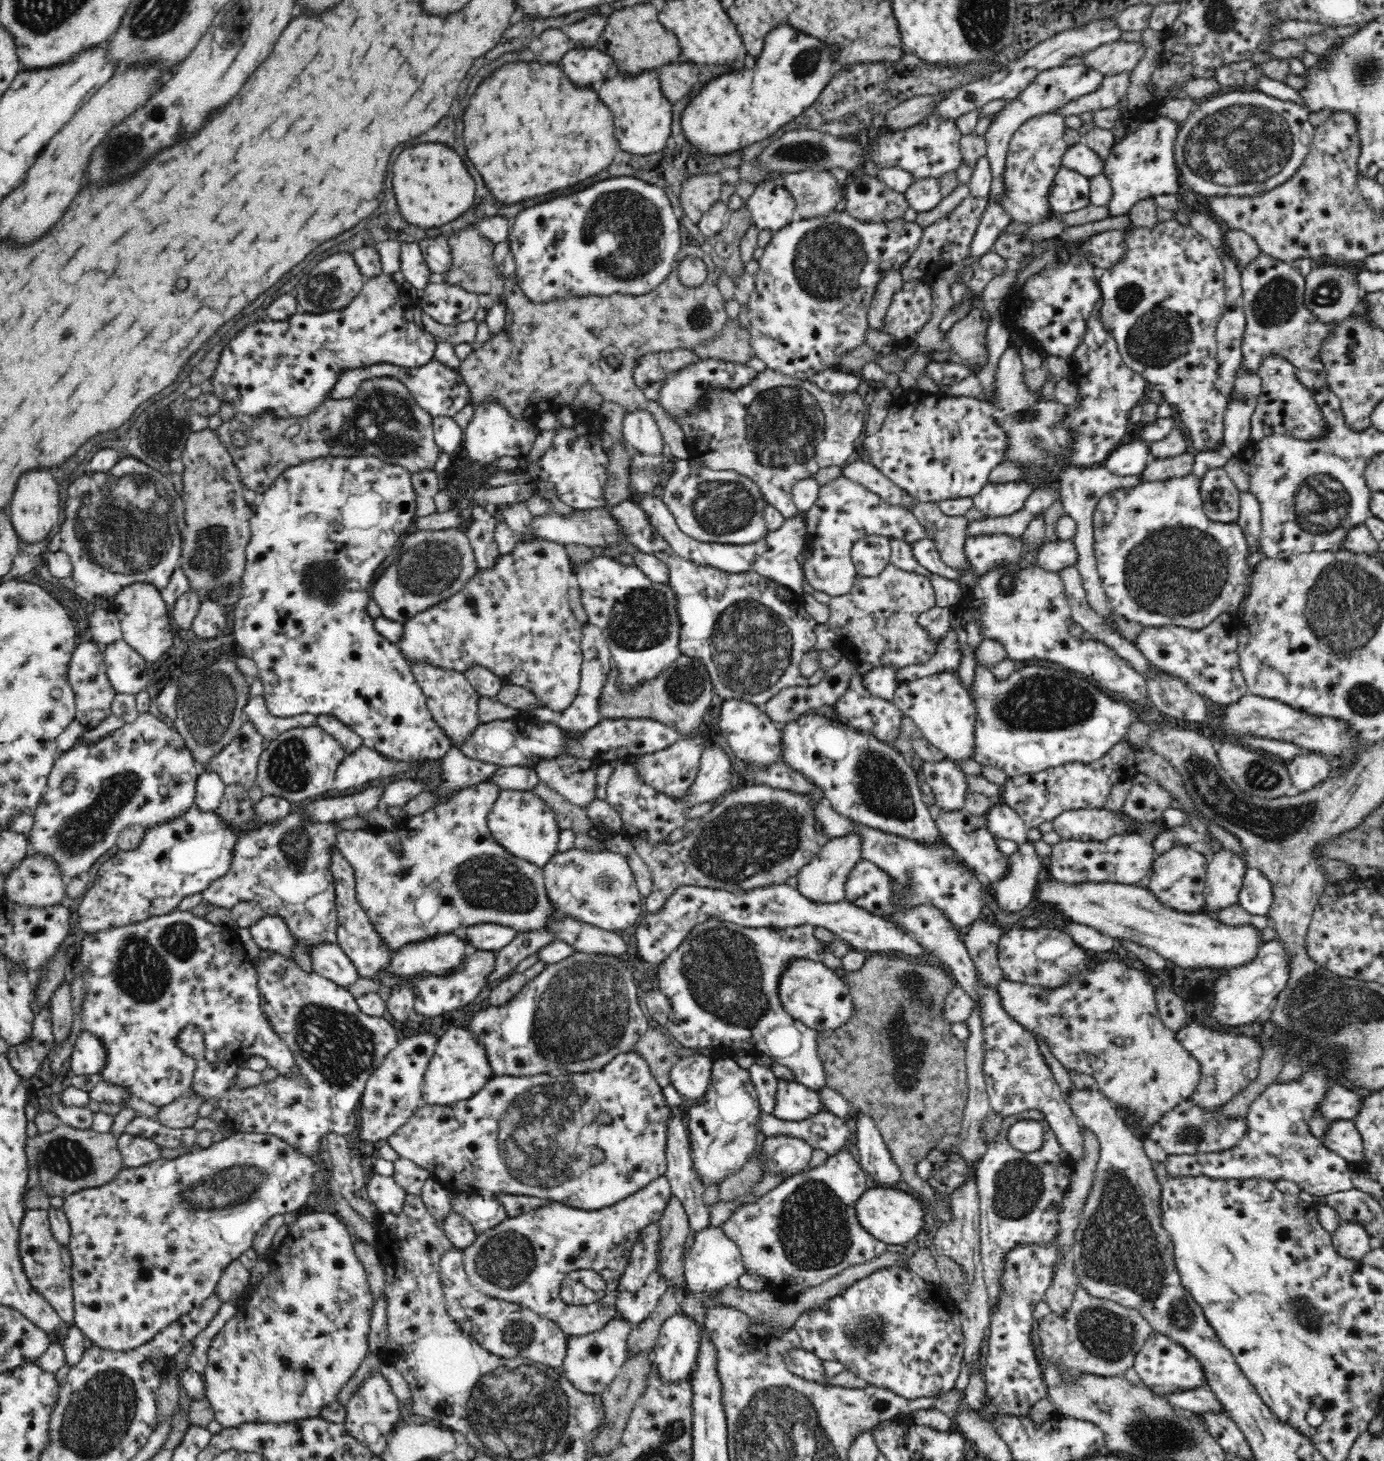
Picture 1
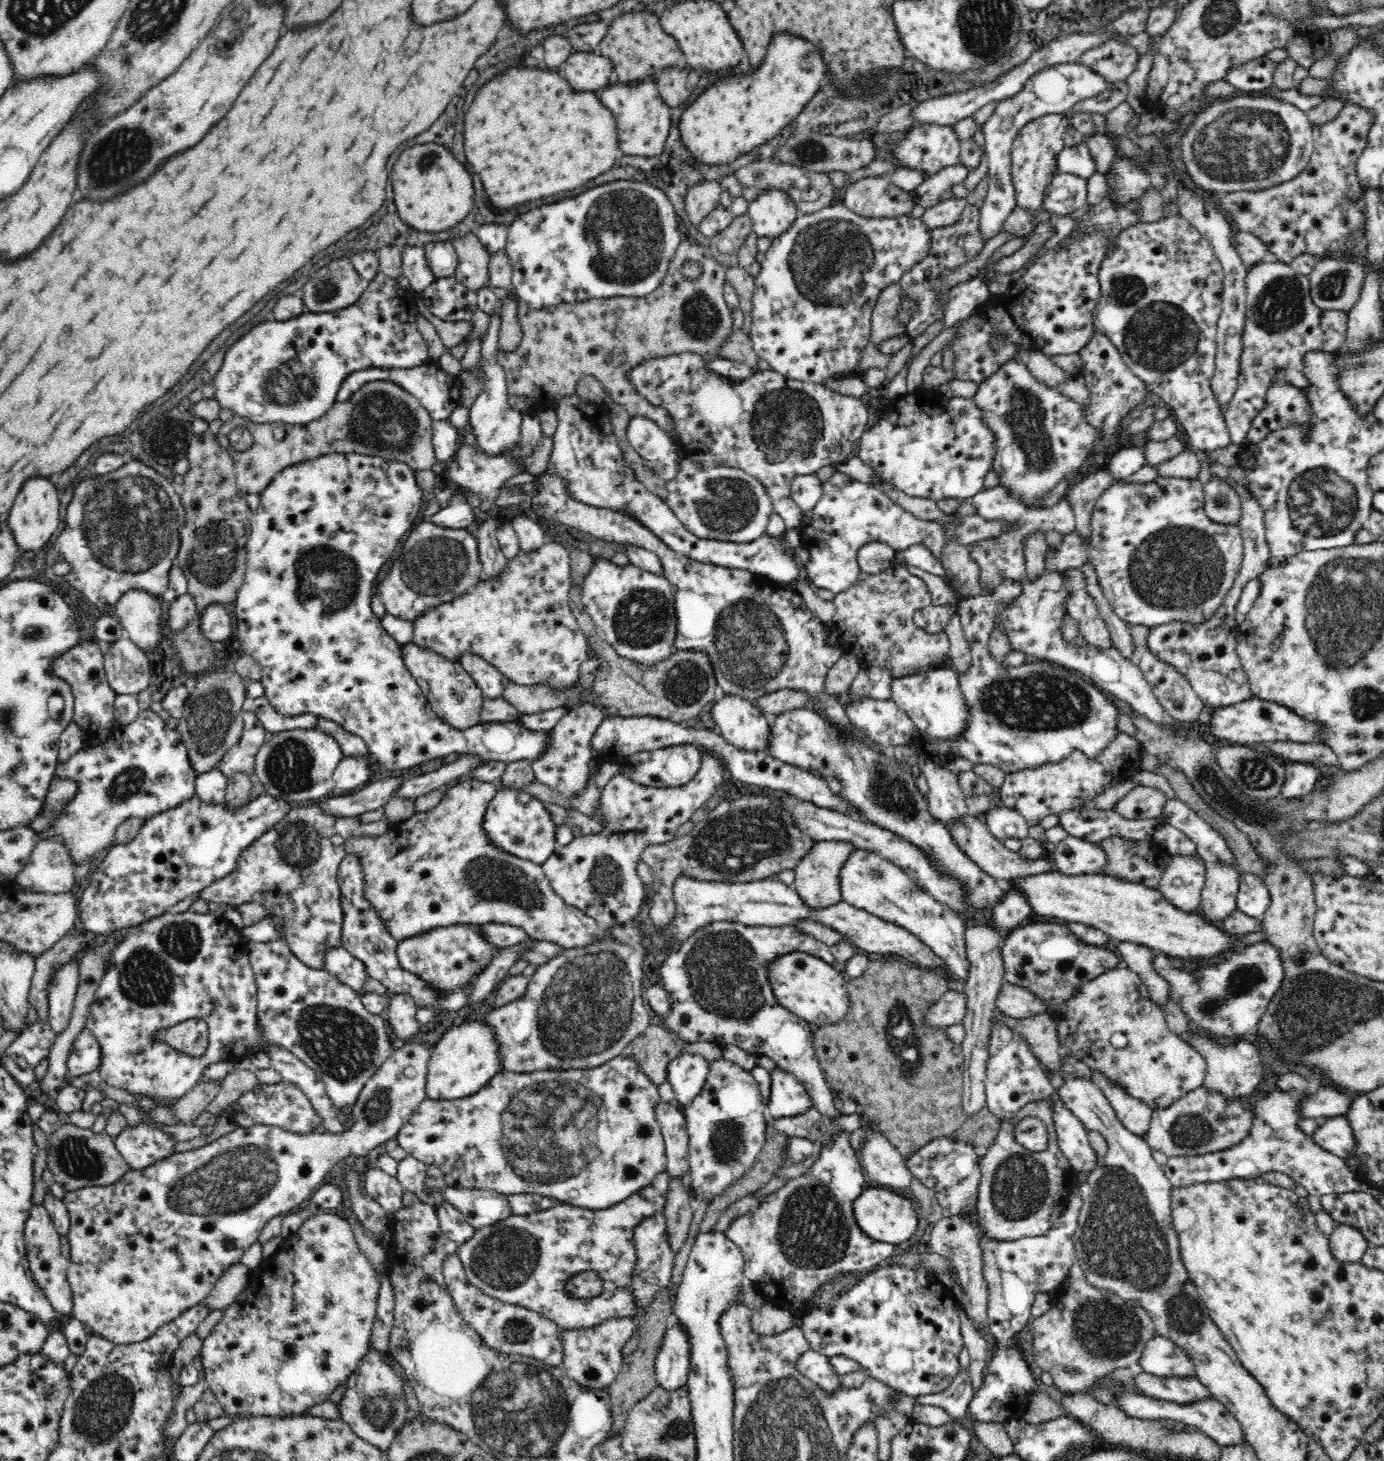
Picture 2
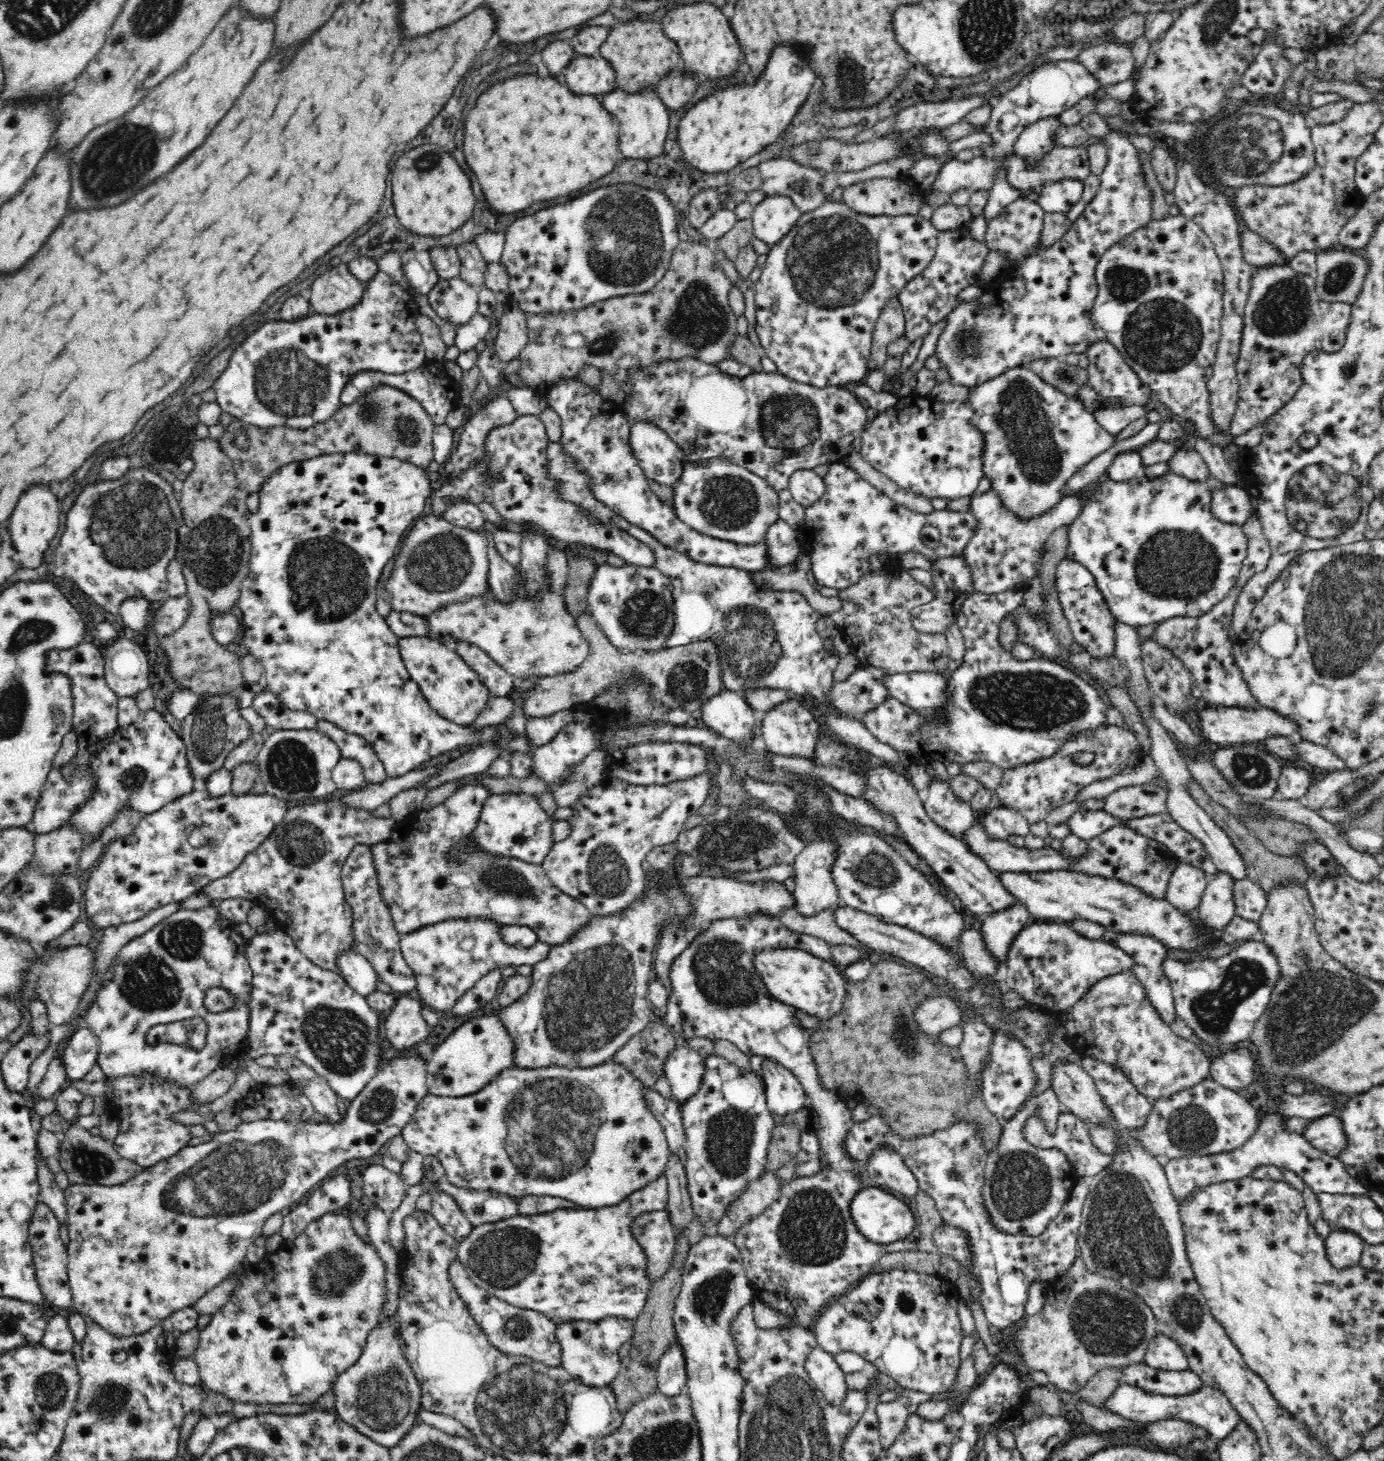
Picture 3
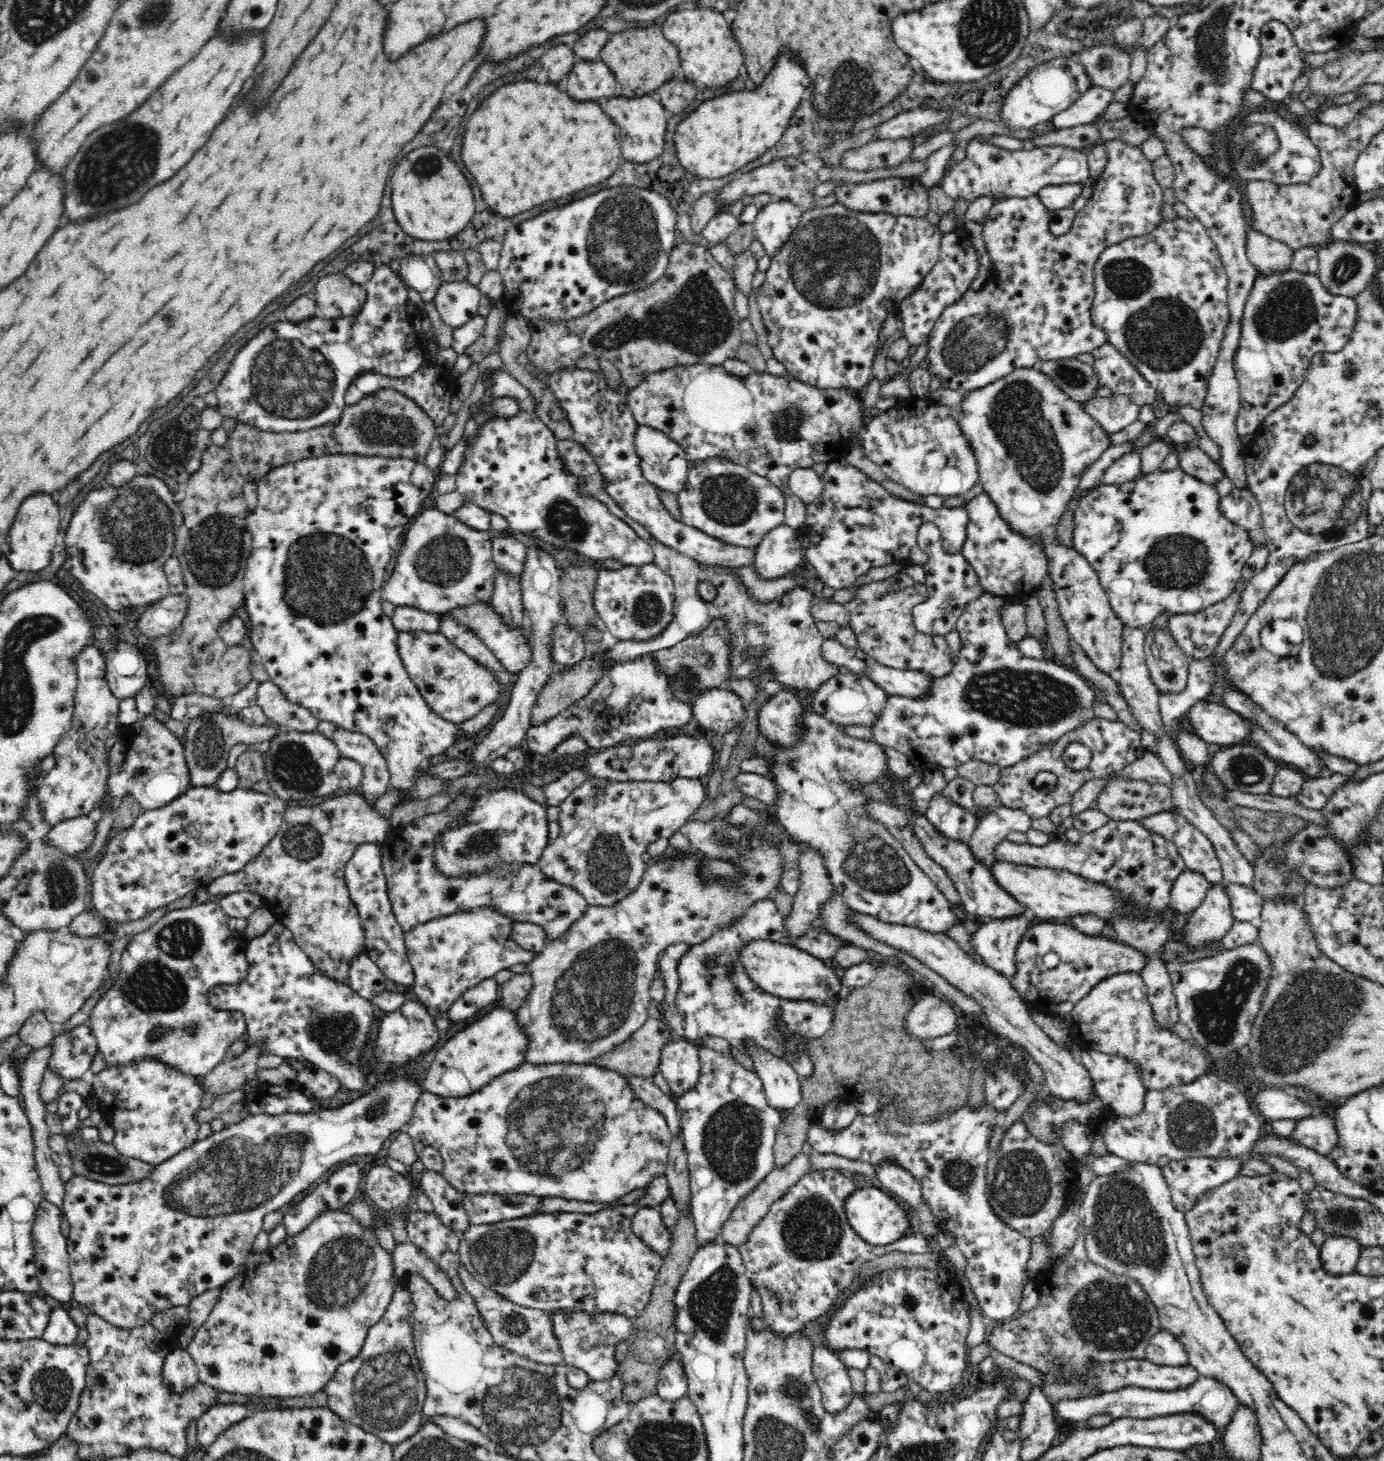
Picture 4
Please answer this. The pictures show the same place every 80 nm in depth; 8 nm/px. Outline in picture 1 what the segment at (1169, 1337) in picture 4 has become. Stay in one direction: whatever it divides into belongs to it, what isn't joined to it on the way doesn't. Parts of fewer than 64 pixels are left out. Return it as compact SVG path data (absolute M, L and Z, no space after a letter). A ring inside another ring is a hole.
M1155 1330L1150 1332L1144 1346L1136 1353L1132 1368L1140 1377L1140 1386L1144 1386L1159 1397L1167 1398L1168 1395L1175 1395L1177 1392L1208 1386L1206 1375L1198 1359L1181 1344Z

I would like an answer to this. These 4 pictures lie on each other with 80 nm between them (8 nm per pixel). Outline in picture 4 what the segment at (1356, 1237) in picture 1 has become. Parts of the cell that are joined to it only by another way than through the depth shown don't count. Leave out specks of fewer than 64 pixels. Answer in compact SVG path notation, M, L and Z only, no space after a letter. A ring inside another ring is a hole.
M1328 1235L1320 1249L1323 1267L1336 1276L1354 1272L1362 1248L1351 1236Z

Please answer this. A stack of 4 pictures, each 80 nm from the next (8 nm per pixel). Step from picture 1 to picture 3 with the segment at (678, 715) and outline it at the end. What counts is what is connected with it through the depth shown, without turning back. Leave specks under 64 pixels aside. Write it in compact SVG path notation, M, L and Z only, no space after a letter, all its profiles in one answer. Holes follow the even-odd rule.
M588 611L578 612L576 620L578 629L589 644L587 659L574 672L541 678L528 691L517 690L515 686L507 697L527 716L550 716L558 710L575 711L579 704L594 701L600 694L620 692L624 685L636 688L636 685L646 683L647 688L651 690L649 698L653 706L662 707L666 711L680 709L696 718L704 702L722 692L719 652L712 641L704 640L686 646L666 647L664 651L655 653L628 653L612 646Z

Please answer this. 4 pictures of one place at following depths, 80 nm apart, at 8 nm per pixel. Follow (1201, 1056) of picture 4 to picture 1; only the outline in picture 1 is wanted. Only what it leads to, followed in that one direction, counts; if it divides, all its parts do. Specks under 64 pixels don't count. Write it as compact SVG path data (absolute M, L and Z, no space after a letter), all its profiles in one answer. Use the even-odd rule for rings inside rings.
M1119 953L1092 960L1084 972L1072 974L1064 984L1054 988L1004 978L997 987L1001 1005L1007 1013L1045 1042L1051 1056L1058 1059L1067 1074L1076 1072L1092 1076L1098 1084L1096 1090L1113 1105L1119 1117L1140 1140L1148 1138L1149 1130L1168 1116L1168 1112L1187 1101L1200 1081L1200 1066L1196 1058L1176 1041L1175 1032L1160 1018L1150 975L1129 966ZM1117 1039L1122 1041L1122 1046L1115 1044Z

